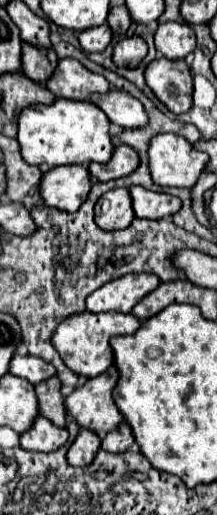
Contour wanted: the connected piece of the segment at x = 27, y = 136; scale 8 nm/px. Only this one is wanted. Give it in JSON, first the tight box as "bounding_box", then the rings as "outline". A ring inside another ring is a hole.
{"bounding_box":[19,99,113,167],"outline":[[[55,99],[51,105],[35,103],[19,113],[21,157],[29,165],[57,167],[57,165],[89,165],[93,161],[105,163],[111,157],[113,143],[109,135],[107,115],[91,101]]]}

